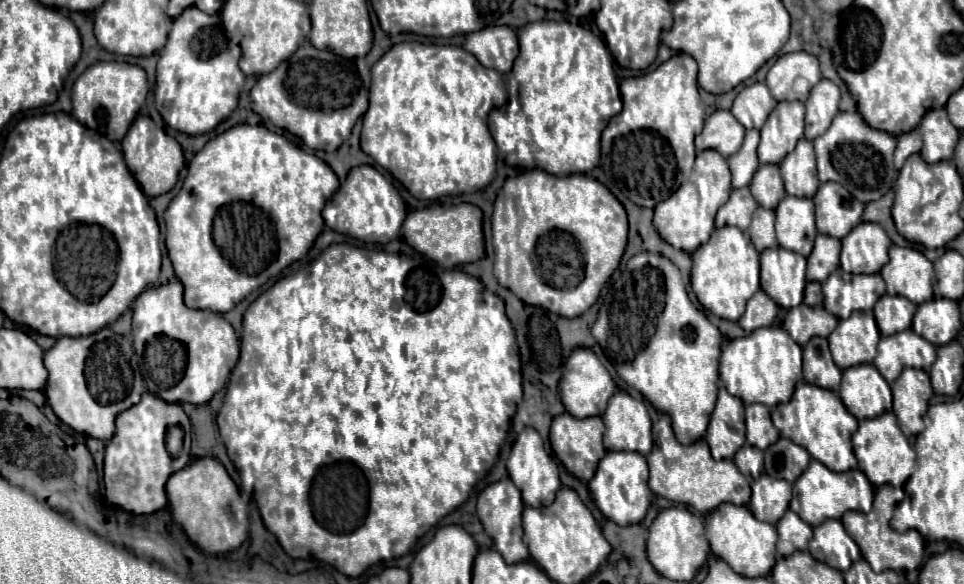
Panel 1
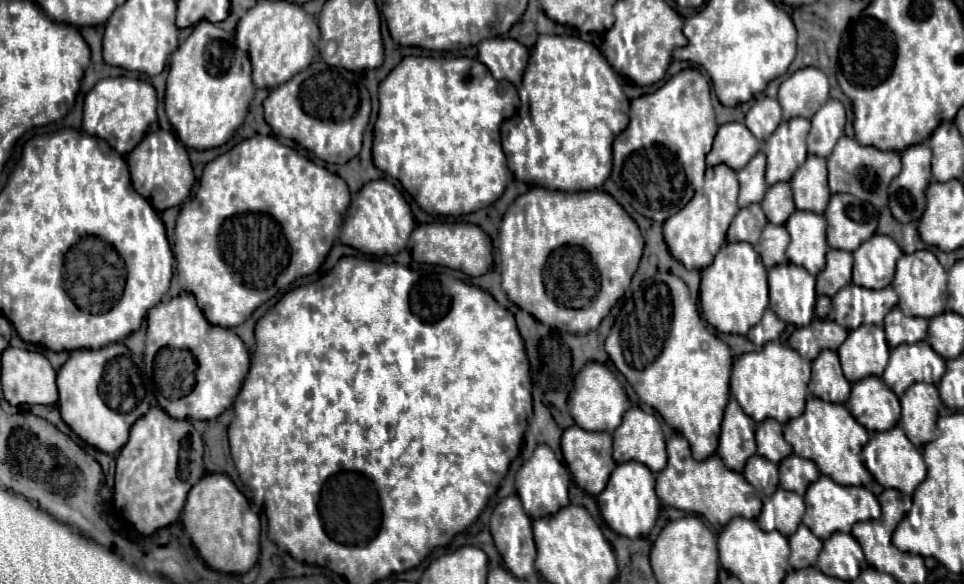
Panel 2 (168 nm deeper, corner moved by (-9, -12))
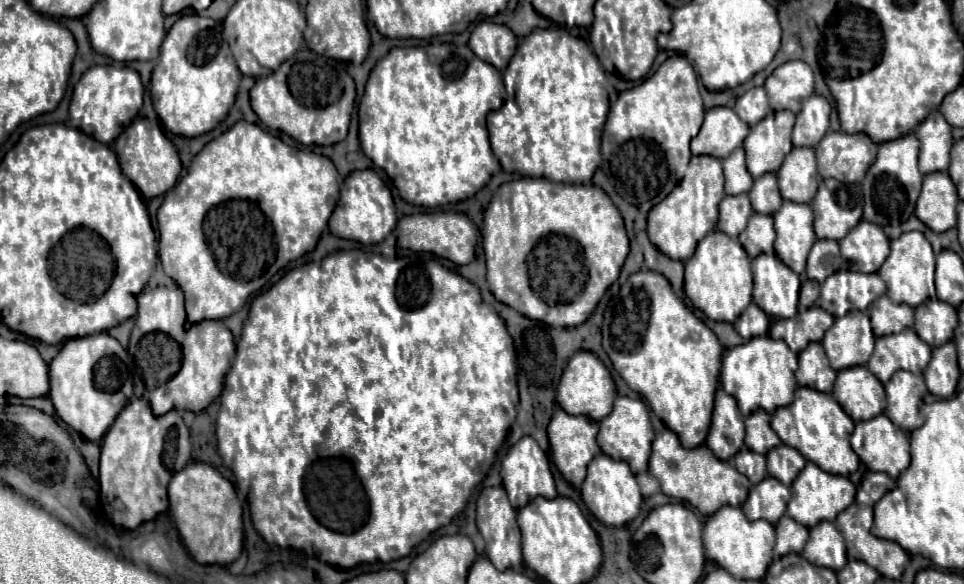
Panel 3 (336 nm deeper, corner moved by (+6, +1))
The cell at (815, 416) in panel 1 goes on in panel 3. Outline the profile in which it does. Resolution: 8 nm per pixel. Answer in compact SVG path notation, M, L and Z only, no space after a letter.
M800 387L796 391L796 399L788 407L780 407L772 415L772 429L778 437L798 449L808 461L816 463L820 469L836 475L850 475L858 469L860 459L850 447L850 435L854 429L854 421L842 411L836 399L828 393L820 393L810 387Z

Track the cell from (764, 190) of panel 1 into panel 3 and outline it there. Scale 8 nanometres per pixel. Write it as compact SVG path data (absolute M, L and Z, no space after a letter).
M766 173L764 177L758 177L748 195L754 211L762 215L772 215L782 205L782 197L780 197L774 173Z

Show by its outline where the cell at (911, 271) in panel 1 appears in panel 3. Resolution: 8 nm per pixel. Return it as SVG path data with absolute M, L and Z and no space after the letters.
M908 231L904 235L900 235L898 239L894 239L890 243L890 255L884 261L882 269L878 271L878 275L884 279L884 283L888 285L888 297L896 303L906 303L906 305L920 305L922 301L932 297L932 277L934 277L934 253L932 253L932 245L928 243L928 239L920 233L920 231Z

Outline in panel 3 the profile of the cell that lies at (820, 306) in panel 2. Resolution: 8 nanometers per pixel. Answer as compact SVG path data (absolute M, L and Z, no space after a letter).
M804 279L804 281L802 281L802 287L800 287L800 309L812 307L814 301L818 299L818 295L820 295L820 285L818 285L818 281L808 281L808 279Z

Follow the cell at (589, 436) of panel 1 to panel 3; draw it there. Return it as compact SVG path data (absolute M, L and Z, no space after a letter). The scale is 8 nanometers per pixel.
M556 409L552 415L552 421L548 425L548 439L550 439L550 455L554 465L558 467L558 471L564 475L564 479L568 483L572 483L574 487L580 487L584 477L586 477L586 465L590 463L592 457L600 455L600 447L596 443L596 435L598 435L598 423L590 421L584 415L568 415L562 409Z

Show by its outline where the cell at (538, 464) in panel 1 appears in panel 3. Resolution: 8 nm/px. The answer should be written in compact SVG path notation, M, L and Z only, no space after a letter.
M522 437L510 451L508 455L504 457L502 461L502 469L500 469L500 475L502 475L502 485L508 493L508 499L512 503L514 509L520 509L524 507L528 501L532 501L532 497L556 497L556 487L554 487L554 479L552 479L552 473L550 473L550 463L548 463L548 457L546 453L538 447L538 443L532 439L532 437Z

